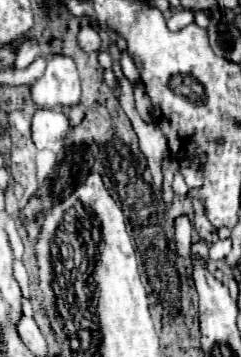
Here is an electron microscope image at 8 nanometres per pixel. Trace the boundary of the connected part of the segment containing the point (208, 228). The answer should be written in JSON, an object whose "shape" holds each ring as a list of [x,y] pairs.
{"shape":[[[193,199],[192,205],[195,214],[193,226],[199,237],[208,244],[216,243],[218,240],[218,233],[204,214],[203,203],[198,199]]]}

